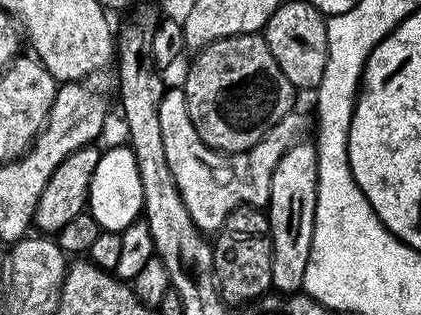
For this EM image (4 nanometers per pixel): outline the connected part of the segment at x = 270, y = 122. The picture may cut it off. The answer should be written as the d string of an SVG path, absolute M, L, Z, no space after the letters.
M240 33L237 37L224 37L212 41L196 54L185 73L185 106L187 115L199 131L199 139L222 153L244 153L255 143L259 143L294 108L295 90L292 83L279 71L275 55L267 47L261 33Z

